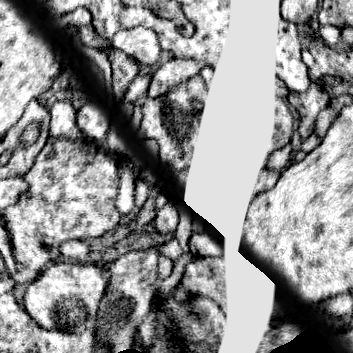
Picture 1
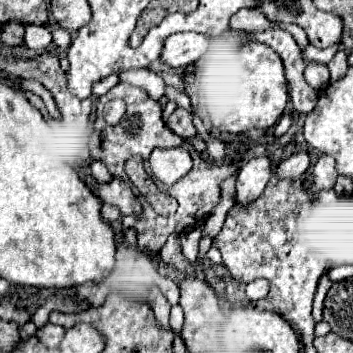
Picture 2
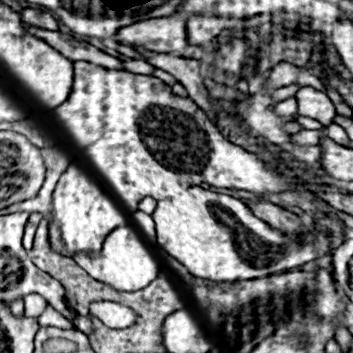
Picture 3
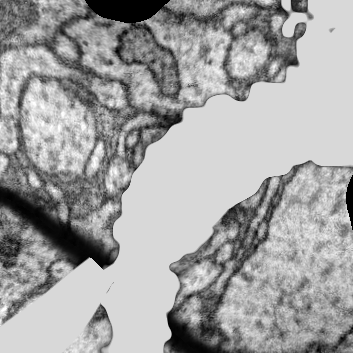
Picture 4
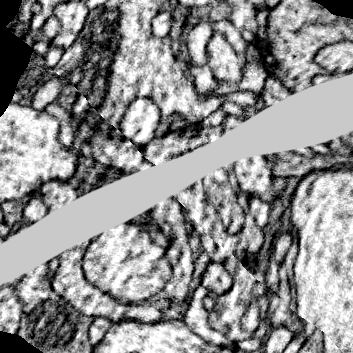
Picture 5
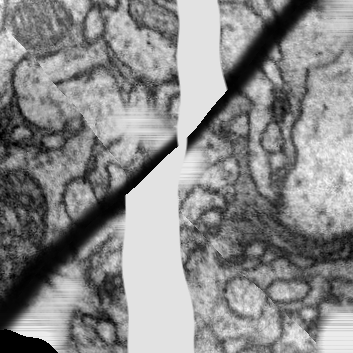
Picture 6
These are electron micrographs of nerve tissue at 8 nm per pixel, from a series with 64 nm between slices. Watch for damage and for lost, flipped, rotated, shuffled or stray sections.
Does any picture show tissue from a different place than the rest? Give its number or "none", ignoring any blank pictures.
3

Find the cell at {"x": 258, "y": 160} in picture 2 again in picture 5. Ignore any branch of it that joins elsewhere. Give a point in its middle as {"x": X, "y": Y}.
{"x": 137, "y": 126}

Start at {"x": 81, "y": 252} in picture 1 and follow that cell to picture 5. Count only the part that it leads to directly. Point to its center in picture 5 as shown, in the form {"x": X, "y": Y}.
{"x": 161, "y": 21}

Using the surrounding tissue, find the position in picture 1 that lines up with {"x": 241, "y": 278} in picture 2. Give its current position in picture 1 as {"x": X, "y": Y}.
{"x": 92, "y": 237}

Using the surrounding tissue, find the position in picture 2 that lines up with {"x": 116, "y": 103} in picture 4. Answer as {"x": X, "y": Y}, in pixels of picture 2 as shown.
{"x": 185, "y": 58}

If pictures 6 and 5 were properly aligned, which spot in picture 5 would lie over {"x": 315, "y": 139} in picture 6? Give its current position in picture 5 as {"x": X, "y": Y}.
{"x": 313, "y": 256}

